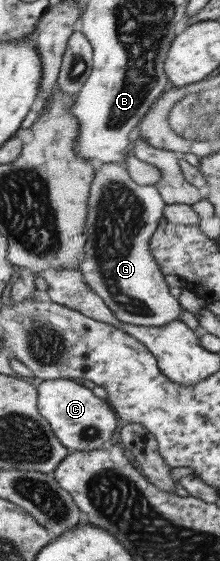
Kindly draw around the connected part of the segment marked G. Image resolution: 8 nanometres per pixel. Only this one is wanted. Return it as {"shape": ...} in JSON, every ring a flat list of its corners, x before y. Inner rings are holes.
{"shape":[[122,163,94,168,85,206,83,257,78,262,83,280,121,323,161,327,178,322,183,308,168,292,163,273,149,253,150,237,165,207,159,192,154,186,138,186]]}

